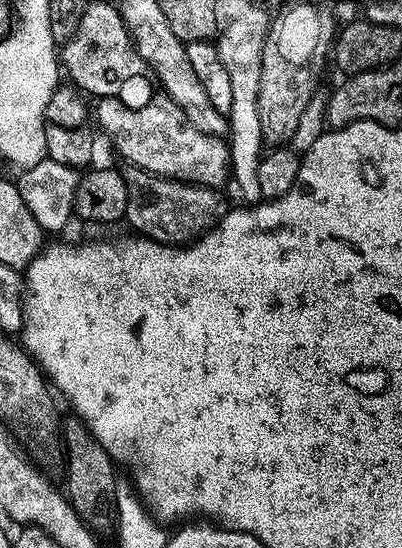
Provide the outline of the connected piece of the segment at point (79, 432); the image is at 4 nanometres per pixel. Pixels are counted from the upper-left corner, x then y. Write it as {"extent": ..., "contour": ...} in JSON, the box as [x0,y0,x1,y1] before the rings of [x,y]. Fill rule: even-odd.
{"extent":[64,415,120,531],"contour":[[[70,415],[70,418],[67,419],[66,429],[64,421],[64,449],[66,452],[64,461],[65,465],[67,464],[64,489],[68,494],[70,504],[91,529],[101,531],[101,529],[108,528],[109,525],[111,528],[112,502],[120,489],[117,479],[114,478],[116,463],[110,458],[108,451],[104,451],[104,447],[100,447],[97,439],[74,415]]]}

